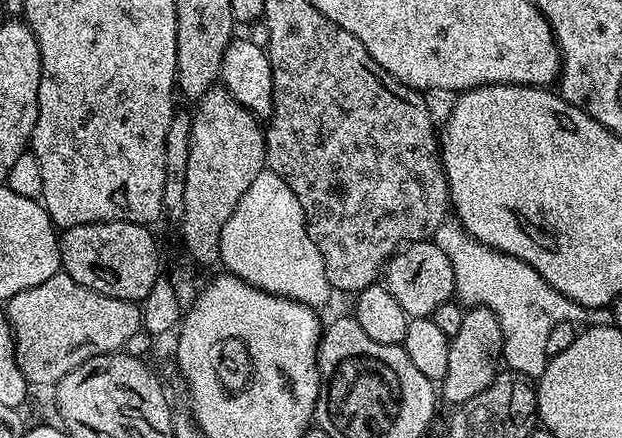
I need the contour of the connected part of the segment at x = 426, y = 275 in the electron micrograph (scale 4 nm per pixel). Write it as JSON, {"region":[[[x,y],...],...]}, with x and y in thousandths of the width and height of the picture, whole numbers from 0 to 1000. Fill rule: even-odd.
{"region":[[[695,550],[654,555],[640,568],[619,605],[616,646],[629,678],[648,696],[659,728],[691,726],[706,696],[723,689],[732,674],[732,623],[725,596],[719,596],[719,578]]]}

